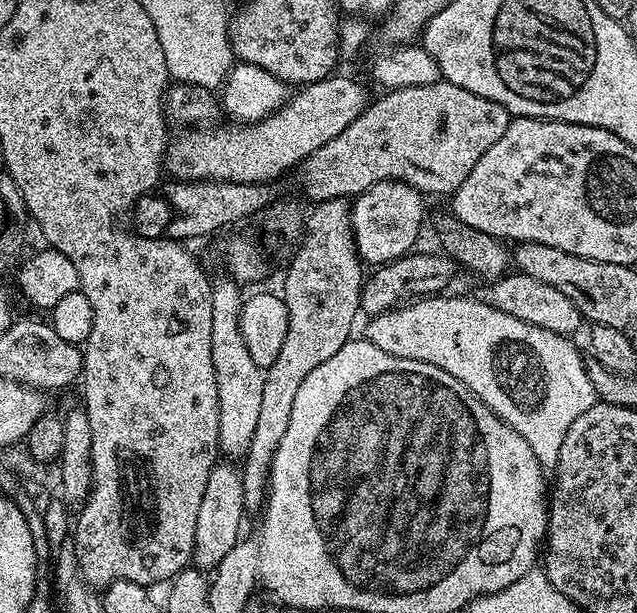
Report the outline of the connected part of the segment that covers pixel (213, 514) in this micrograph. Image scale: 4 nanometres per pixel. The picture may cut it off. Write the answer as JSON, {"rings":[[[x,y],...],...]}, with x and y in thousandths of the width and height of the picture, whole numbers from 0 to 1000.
{"rings":[[[344,752],[336,757],[327,778],[327,791],[320,798],[320,811],[314,817],[314,838],[308,842],[308,883],[305,884],[303,923],[311,928],[334,928],[352,909],[375,891],[374,871],[380,866],[380,840],[383,842],[383,791],[380,772],[361,752]]]}

